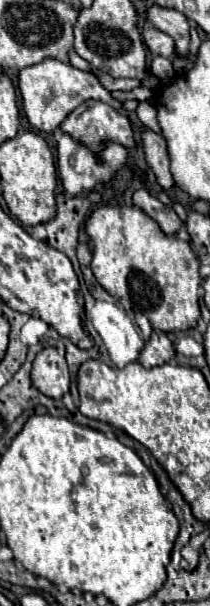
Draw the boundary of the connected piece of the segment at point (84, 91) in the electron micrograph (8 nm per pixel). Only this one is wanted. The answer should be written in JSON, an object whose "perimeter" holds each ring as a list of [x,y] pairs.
{"perimeter":[[[45,59],[37,65],[21,69],[19,71],[19,91],[23,97],[23,109],[25,109],[29,123],[33,127],[37,127],[39,131],[45,131],[45,133],[55,131],[63,123],[63,119],[77,105],[81,105],[87,99],[99,99],[103,103],[113,105],[115,109],[121,109],[121,103],[115,101],[107,89],[101,87],[97,77],[93,77],[91,73],[75,69],[73,65],[65,65],[57,59]]]}

